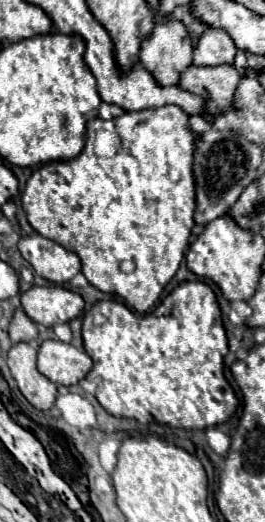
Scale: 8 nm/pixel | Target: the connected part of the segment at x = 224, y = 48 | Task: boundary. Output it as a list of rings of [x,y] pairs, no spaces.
[[[207,27],[193,51],[193,63],[195,65],[223,65],[223,63],[231,65],[235,59],[235,53],[237,53],[237,47],[227,35],[227,31],[219,27]]]

